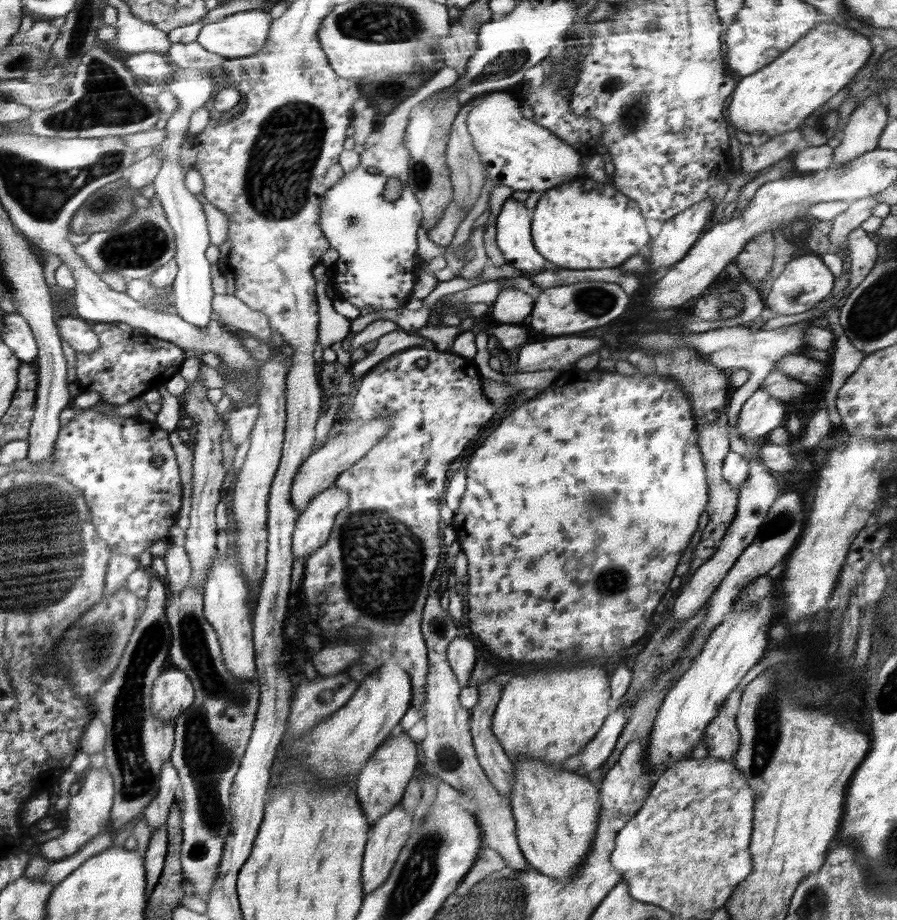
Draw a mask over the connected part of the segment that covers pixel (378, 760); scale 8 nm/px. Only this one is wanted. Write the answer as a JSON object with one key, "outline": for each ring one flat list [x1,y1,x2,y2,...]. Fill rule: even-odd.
{"outline":[[399,729,398,734,392,735,392,738,387,738,377,752,371,755,369,761,361,769,357,776,356,788,359,802,364,802,364,814,367,815,367,821,372,822,372,825,383,818,389,810,399,804,404,797,405,790,409,782,412,781,412,774,418,766,418,750,416,744,406,736,406,732]]}

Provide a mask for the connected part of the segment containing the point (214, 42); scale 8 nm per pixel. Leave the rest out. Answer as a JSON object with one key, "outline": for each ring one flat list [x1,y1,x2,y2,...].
{"outline":[[261,9,236,12,204,25,196,42,226,59,250,56,266,42,272,22,274,19,270,17,270,12]]}

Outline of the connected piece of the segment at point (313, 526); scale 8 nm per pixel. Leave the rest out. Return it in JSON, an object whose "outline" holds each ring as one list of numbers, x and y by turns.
{"outline":[[335,483,312,499,307,509,299,514,293,530,291,553,294,559,301,558,305,562,318,547,327,544,336,516,346,509,350,502,351,496,335,486]]}

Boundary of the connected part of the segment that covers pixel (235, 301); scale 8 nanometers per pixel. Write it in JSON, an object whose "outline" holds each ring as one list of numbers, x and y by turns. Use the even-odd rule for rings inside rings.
{"outline":[[213,293,211,309,218,314,218,321,224,327,246,330,261,342,270,343,271,328,268,317,263,312,246,306,239,298,228,293]]}

